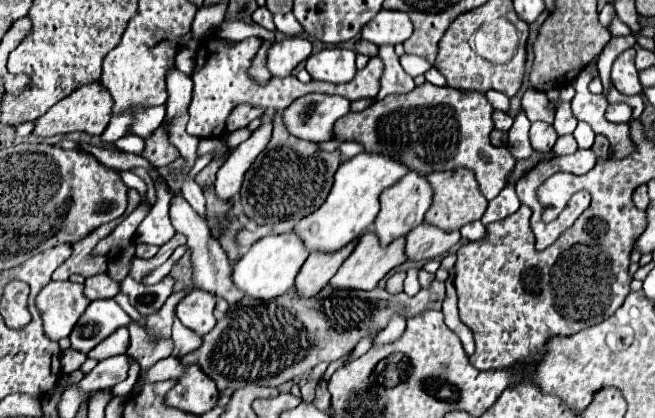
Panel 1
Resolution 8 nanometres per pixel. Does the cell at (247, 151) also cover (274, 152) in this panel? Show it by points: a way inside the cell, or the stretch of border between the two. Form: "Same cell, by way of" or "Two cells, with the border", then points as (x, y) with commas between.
Two cells, with the border (238, 199), (246, 172), (256, 161), (256, 158), (264, 151), (268, 142), (270, 142), (273, 130), (273, 111)

